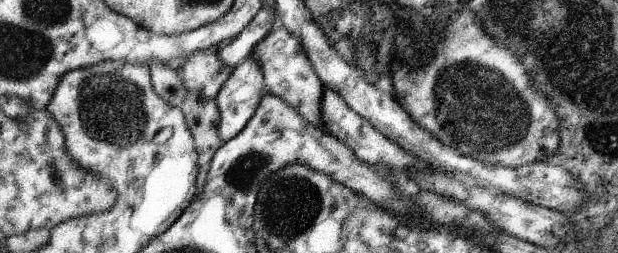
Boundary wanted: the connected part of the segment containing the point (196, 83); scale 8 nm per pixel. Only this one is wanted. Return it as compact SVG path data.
M201 52L191 55L178 68L183 86L197 90L204 97L216 99L221 86L231 74L233 68L225 66L218 58L218 53Z

